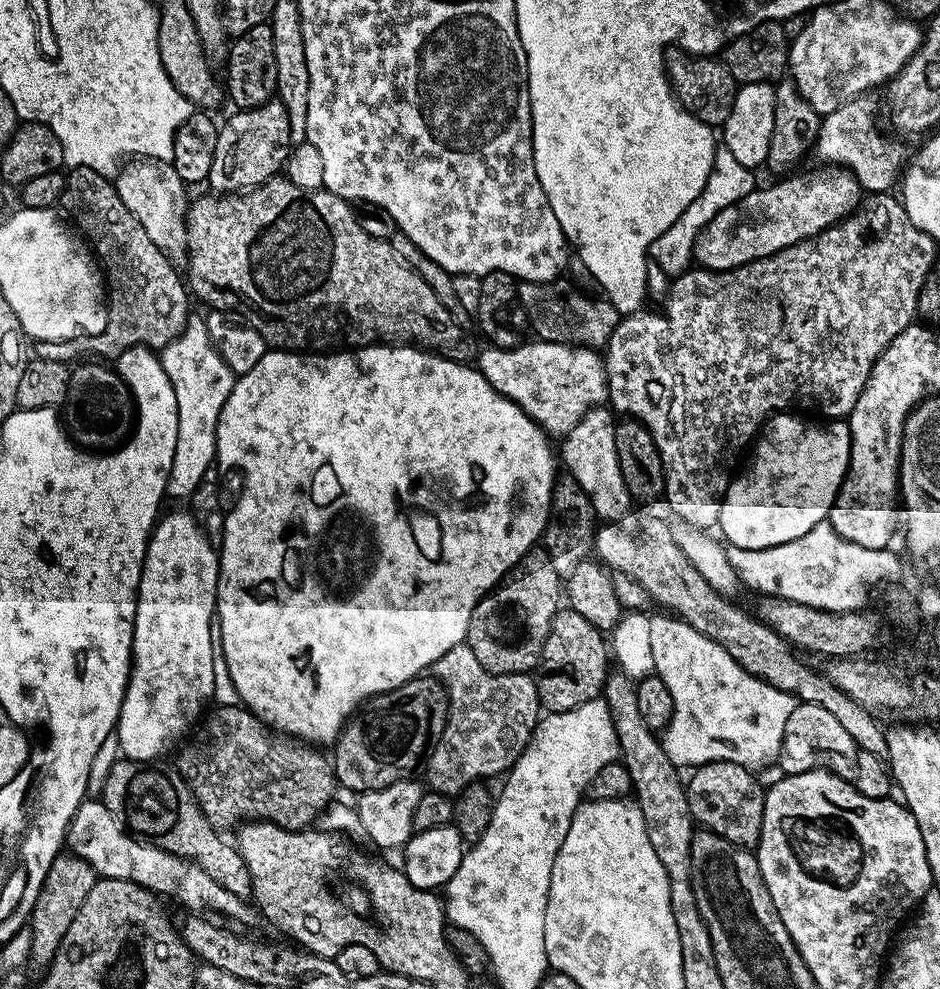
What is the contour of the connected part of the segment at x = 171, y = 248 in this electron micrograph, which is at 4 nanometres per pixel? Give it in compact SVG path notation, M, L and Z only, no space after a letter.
M140 158L127 164L121 167L114 178L116 193L122 204L138 219L156 248L173 263L183 263L187 259L187 212L190 207L190 196L186 194L188 190L184 180L178 177L171 161Z

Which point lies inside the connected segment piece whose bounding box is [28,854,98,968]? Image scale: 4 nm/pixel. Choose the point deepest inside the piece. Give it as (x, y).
(70, 878)

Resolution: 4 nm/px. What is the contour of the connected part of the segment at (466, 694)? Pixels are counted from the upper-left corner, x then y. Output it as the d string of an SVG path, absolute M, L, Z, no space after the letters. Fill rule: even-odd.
M462 643L450 646L442 658L438 658L430 669L431 675L444 685L448 697L448 721L444 733L436 748L428 756L426 773L428 772L427 787L434 792L441 792L443 796L457 797L464 787L476 781L487 781L487 776L507 773L512 763L519 758L522 750L532 737L536 729L536 722L542 715L540 699L536 681L527 672L518 674L494 674L488 672L474 658L474 650L469 644Z

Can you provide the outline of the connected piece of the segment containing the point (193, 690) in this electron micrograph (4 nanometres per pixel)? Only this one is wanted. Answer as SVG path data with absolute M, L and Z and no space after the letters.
M191 511L172 512L166 516L152 530L152 536L148 539L148 552L144 555L144 568L140 571L140 588L136 592L136 617L132 631L132 669L128 672L126 694L116 723L122 756L130 761L156 762L164 758L172 747L175 749L201 719L205 711L204 703L212 700L214 690L210 622L216 614L220 557Z

